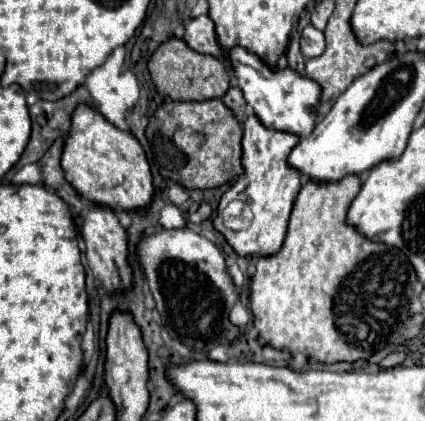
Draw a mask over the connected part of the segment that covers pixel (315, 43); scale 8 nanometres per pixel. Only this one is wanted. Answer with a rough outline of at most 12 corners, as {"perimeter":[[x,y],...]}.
{"perimeter":[[308,25],[300,49],[306,59],[322,55],[324,33]]}

